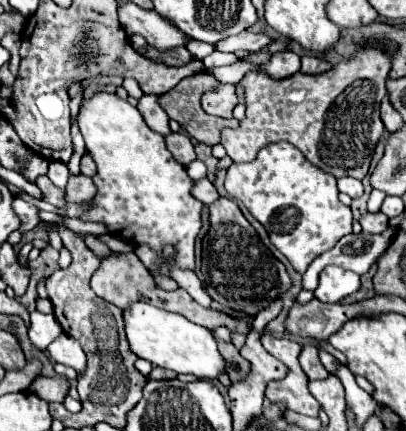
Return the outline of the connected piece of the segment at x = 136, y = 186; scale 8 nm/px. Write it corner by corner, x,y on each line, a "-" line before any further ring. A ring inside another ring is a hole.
108,92
94,94
82,106
80,116
78,116
78,126
86,140
86,150
98,166
98,172
92,178
94,186
96,186
96,196
92,198
92,202
86,202
86,204
84,202
82,204
68,202
66,216
78,218
84,222
102,222
110,234
122,236
136,246
138,244
150,246
160,258
158,270
156,272
150,270
152,278
156,278
156,274
170,278
170,266
178,266
182,270
194,270
196,268
194,244
196,244
196,236
202,228
202,206
204,204
192,196
194,180
188,176
186,168
174,160
170,150
166,148
164,138
160,134
154,134
146,126
146,122
142,120
140,112
134,106
130,106
126,100
120,100
116,94
108,94
-
164,246
172,246
174,256
166,258

